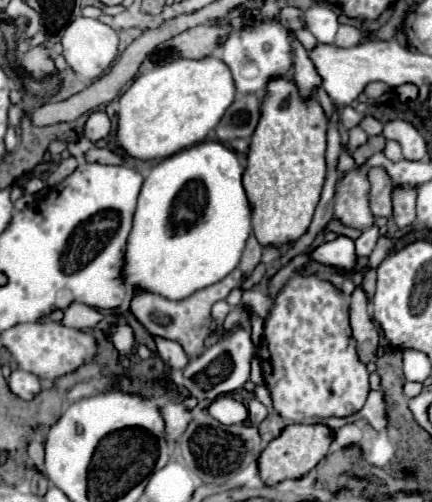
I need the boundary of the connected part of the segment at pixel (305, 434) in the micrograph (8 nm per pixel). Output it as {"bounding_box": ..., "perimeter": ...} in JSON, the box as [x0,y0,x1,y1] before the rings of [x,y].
{"bounding_box":[259,424,335,484],"perimeter":[[[291,424],[267,444],[267,448],[259,456],[259,472],[265,484],[275,484],[287,478],[301,478],[311,468],[317,466],[319,460],[325,458],[335,432],[325,424]]]}

